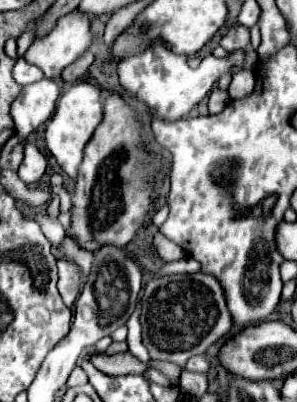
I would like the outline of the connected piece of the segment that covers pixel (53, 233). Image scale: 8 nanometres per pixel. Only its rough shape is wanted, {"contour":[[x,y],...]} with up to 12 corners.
{"contour":[[45,208],[35,220],[41,224],[51,244],[59,246],[65,228],[59,220],[49,220]]}

